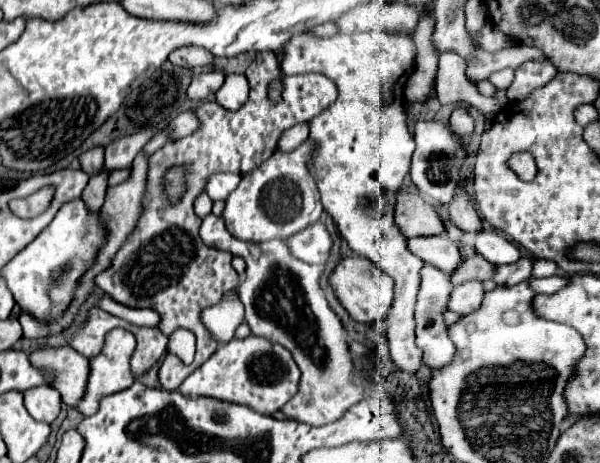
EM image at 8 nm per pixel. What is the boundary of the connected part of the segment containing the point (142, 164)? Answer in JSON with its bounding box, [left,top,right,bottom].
[36,151,150,335]

